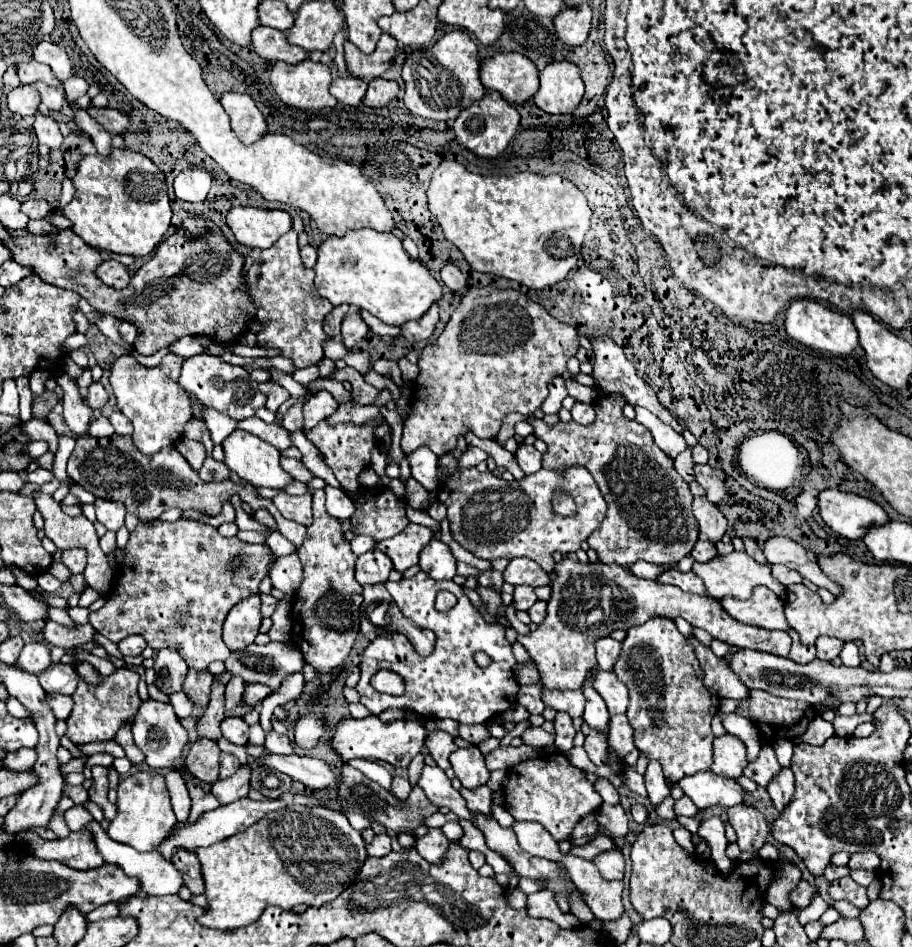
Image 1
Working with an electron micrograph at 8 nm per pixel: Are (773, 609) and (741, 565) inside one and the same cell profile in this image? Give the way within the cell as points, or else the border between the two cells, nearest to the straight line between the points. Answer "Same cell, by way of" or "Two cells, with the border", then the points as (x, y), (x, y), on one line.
Two cells, with the border (719, 600), (724, 597), (746, 600), (748, 597), (751, 597), (752, 591), (760, 585), (769, 588), (777, 596), (780, 596)

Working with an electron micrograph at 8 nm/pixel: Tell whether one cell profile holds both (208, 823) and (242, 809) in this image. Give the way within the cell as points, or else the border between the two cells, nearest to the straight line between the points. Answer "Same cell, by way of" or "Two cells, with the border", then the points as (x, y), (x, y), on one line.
Same cell, by way of (225, 819)

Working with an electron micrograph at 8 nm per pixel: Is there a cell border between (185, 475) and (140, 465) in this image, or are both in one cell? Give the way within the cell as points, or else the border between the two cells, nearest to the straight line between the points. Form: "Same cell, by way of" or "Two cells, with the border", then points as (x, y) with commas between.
Same cell, by way of (160, 478)

